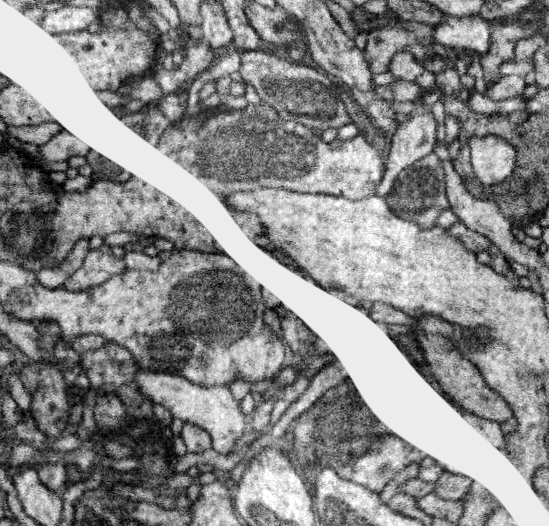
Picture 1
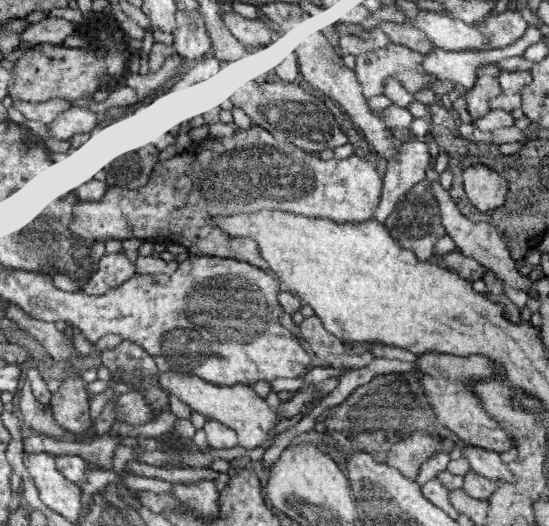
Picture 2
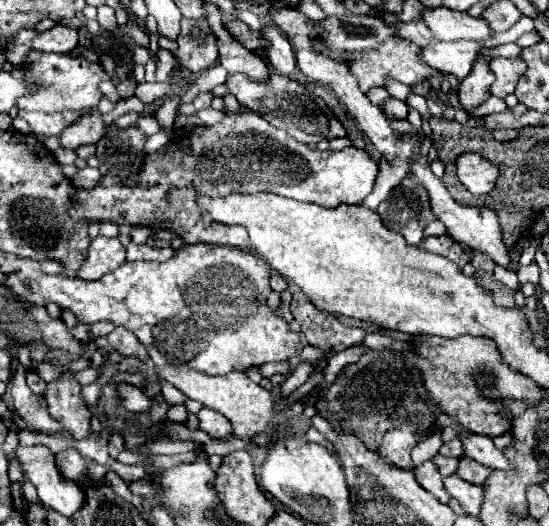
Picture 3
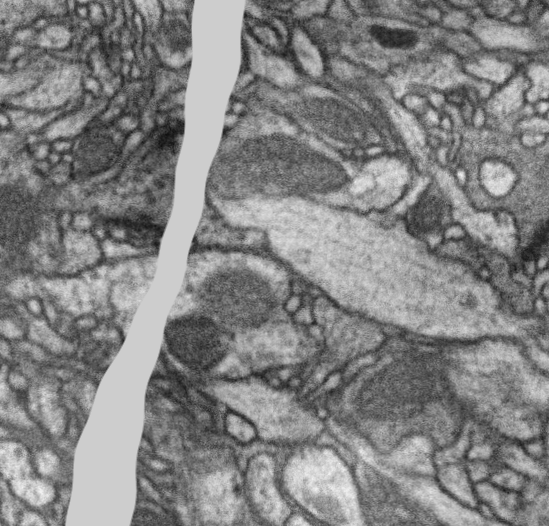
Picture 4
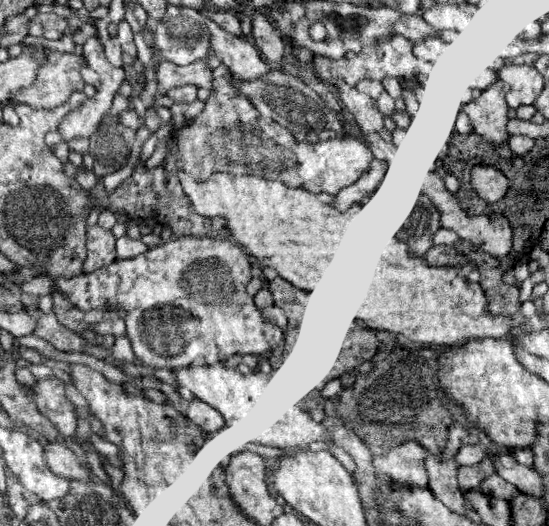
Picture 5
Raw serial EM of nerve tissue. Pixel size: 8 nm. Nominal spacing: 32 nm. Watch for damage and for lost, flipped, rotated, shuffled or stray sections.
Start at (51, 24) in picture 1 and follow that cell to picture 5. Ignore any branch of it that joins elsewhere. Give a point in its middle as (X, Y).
(50, 26)

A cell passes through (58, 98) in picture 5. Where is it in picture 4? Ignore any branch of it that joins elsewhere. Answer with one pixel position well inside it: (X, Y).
(60, 83)

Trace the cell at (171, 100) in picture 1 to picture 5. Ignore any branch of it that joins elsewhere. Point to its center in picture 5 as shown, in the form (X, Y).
(130, 118)

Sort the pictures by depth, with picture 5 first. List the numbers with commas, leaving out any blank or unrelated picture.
5, 4, 3, 2, 1

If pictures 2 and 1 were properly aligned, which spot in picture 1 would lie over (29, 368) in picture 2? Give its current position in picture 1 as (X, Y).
(7, 370)

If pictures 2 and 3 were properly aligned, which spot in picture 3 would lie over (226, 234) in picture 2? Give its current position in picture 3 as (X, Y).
(218, 220)

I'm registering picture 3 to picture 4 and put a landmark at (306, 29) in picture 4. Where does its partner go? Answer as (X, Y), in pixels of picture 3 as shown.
(277, 23)

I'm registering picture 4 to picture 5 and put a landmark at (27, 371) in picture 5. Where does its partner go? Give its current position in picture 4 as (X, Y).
(21, 376)

